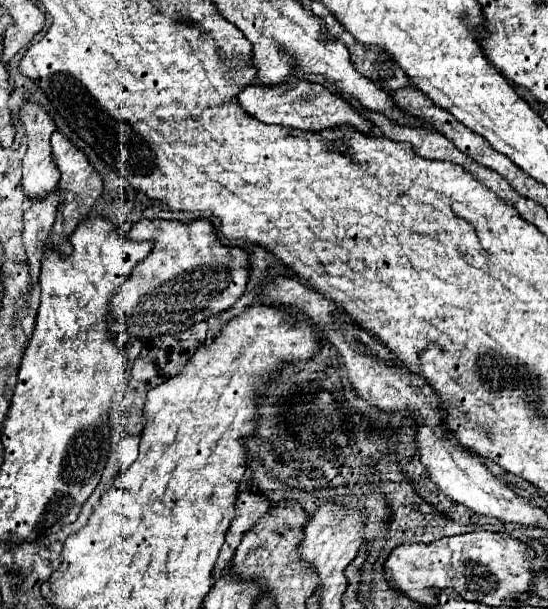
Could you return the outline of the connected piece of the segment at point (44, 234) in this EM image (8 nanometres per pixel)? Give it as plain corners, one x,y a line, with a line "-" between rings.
56,192
48,194
44,200
30,202
30,208
24,212
24,230
22,230
22,244
26,248
26,258
30,266
30,286
38,282
40,264
48,246
48,236
54,224
58,206

